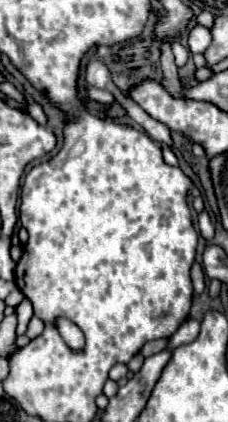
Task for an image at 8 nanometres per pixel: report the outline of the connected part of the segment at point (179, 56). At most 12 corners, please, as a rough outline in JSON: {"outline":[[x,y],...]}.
{"outline":[[179,42],[172,43],[172,53],[177,67],[186,64],[189,49]]}

